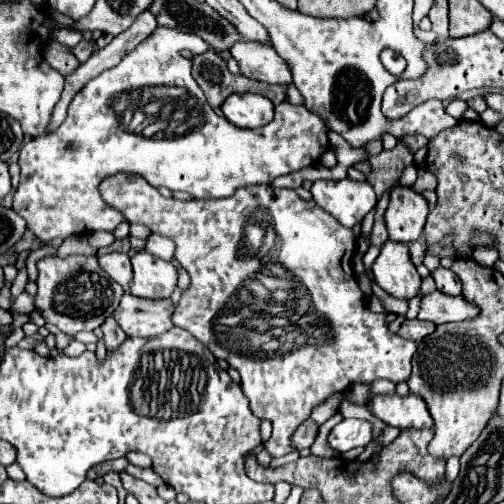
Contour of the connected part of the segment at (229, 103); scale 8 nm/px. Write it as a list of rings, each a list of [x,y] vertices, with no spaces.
[[[231,94],[221,110],[229,122],[241,128],[257,128],[273,120],[273,102],[259,94]]]

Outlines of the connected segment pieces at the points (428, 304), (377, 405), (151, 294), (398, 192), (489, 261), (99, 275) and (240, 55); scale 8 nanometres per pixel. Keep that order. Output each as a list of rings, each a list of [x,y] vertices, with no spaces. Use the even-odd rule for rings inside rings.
[[[431,292],[421,300],[419,320],[429,320],[433,324],[459,322],[477,316],[477,306],[463,300],[461,296],[447,296],[441,292]]]
[[[383,394],[371,400],[371,412],[389,426],[399,430],[407,428],[433,428],[433,418],[427,404],[417,394]]]
[[[137,252],[133,258],[131,294],[149,300],[169,298],[177,286],[177,268],[149,252]]]
[[[397,186],[391,192],[391,202],[385,214],[389,240],[393,242],[415,242],[423,234],[423,226],[429,214],[427,200],[413,188]]]
[[[473,248],[471,258],[473,258],[477,264],[493,266],[493,264],[495,264],[495,260],[499,258],[499,254],[497,254],[497,250],[495,250],[495,248]]]
[[[71,254],[67,258],[47,256],[37,262],[37,298],[35,306],[47,324],[55,324],[61,332],[75,336],[83,330],[99,328],[119,306],[123,288],[101,270],[97,256]]]
[[[241,40],[231,48],[231,56],[239,62],[239,72],[247,78],[267,84],[291,84],[289,66],[277,56],[271,44],[261,46]]]

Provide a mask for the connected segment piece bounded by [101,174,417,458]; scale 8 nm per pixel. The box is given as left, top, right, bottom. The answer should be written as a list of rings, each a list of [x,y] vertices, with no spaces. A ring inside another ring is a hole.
[[[131,174],[103,180],[101,194],[105,202],[121,210],[131,224],[143,224],[151,232],[175,242],[175,260],[187,268],[191,286],[183,292],[173,310],[173,324],[189,330],[213,352],[215,358],[223,358],[229,366],[239,370],[241,388],[249,400],[251,412],[273,424],[271,440],[265,442],[265,450],[271,458],[293,452],[293,432],[311,416],[315,406],[335,392],[345,392],[359,382],[371,384],[379,378],[387,378],[395,384],[407,382],[417,344],[395,336],[387,326],[385,312],[375,314],[367,308],[365,294],[359,290],[349,264],[355,252],[355,234],[352,229],[337,224],[337,220],[313,200],[301,200],[295,190],[263,184],[241,188],[235,196],[221,200],[183,202],[163,198],[157,188],[141,180],[141,176]],[[257,216],[269,220],[273,236],[265,236],[261,246],[253,248],[245,242],[245,226]],[[277,288],[289,292],[289,302],[273,300]]]

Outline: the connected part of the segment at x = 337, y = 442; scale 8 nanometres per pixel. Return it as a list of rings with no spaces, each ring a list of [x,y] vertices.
[[[357,418],[341,420],[329,434],[329,444],[335,452],[347,452],[351,448],[367,446],[371,440],[373,440],[373,424]]]

